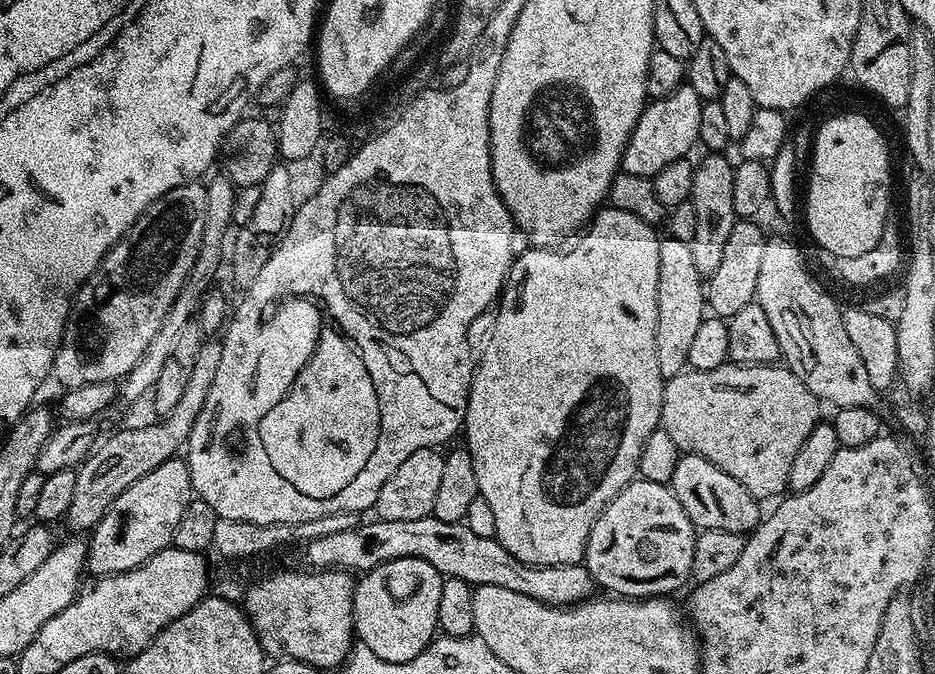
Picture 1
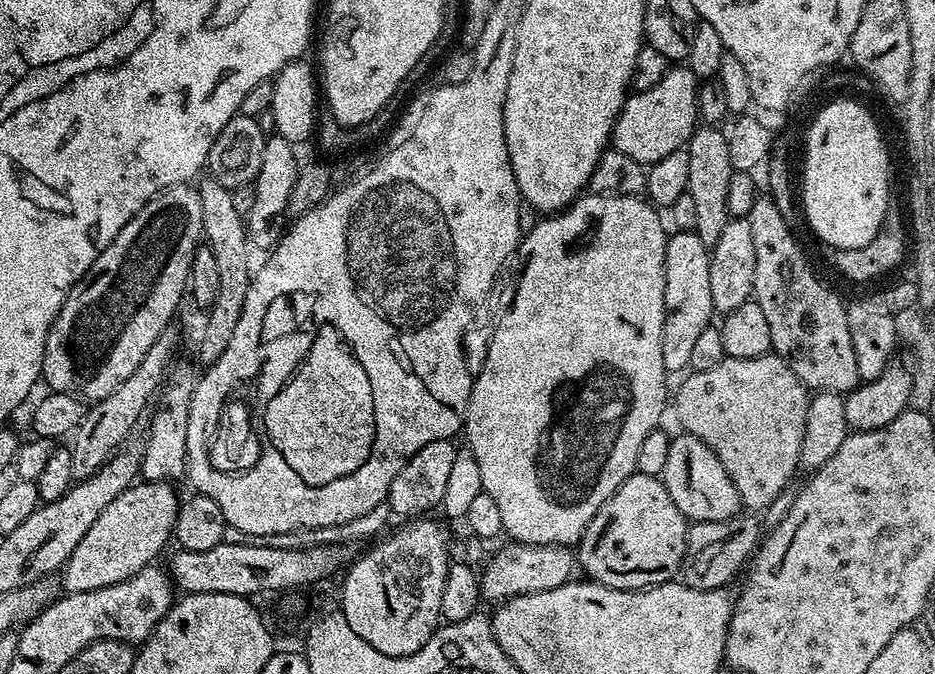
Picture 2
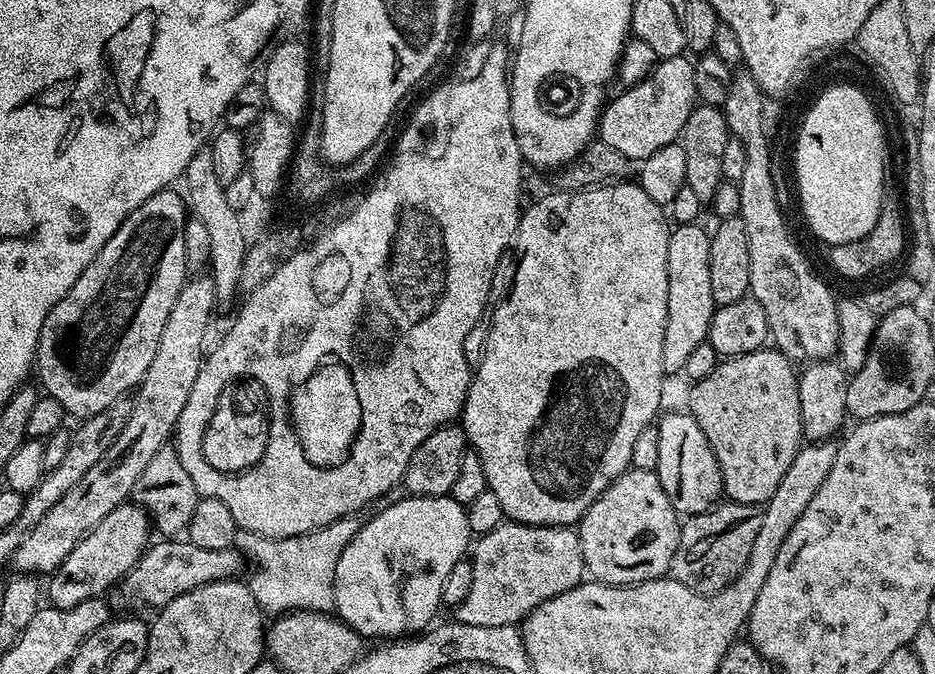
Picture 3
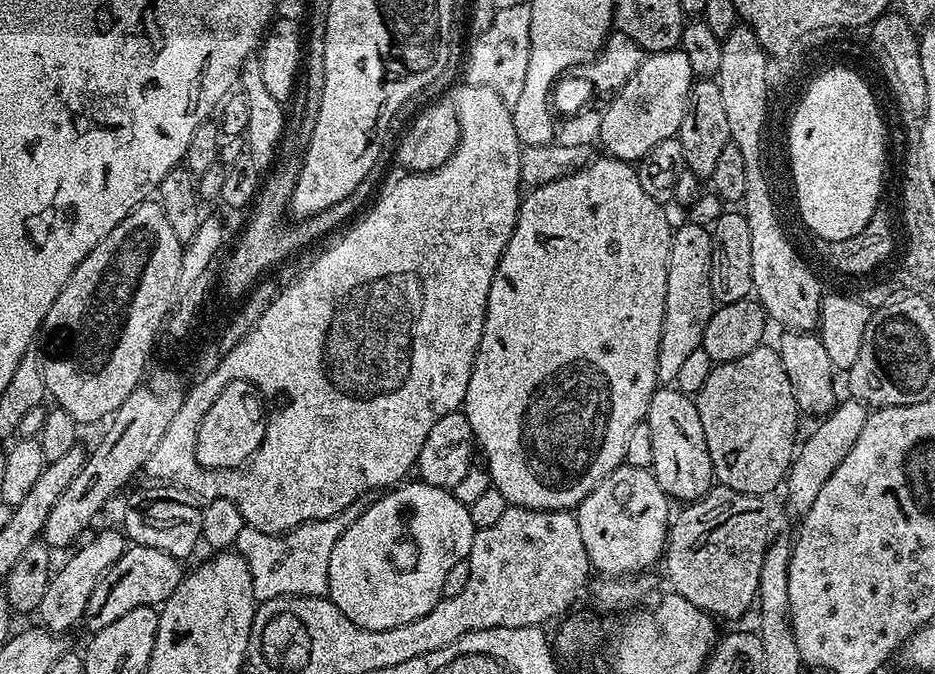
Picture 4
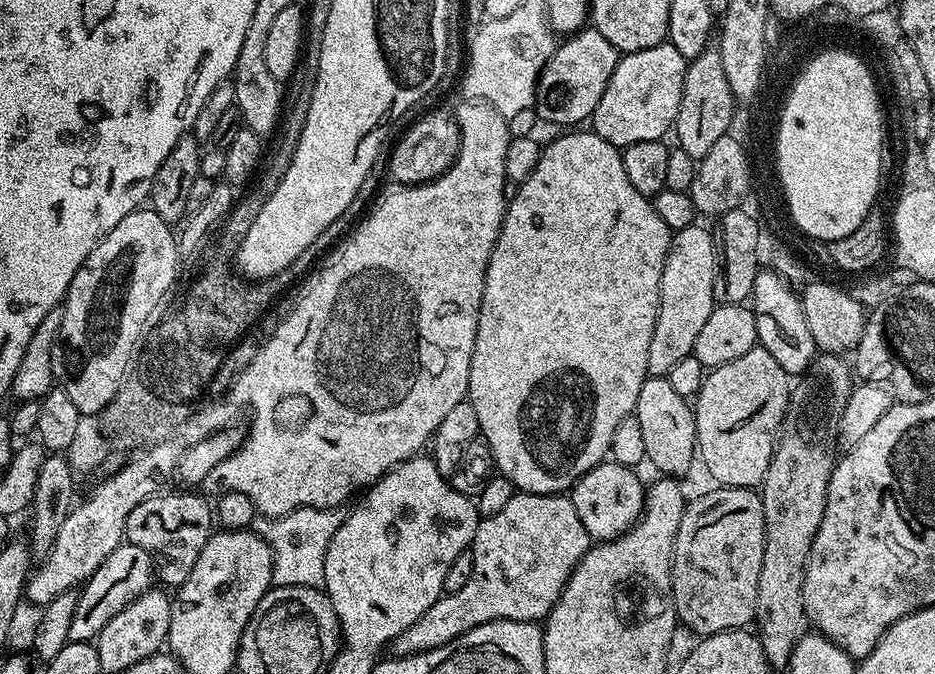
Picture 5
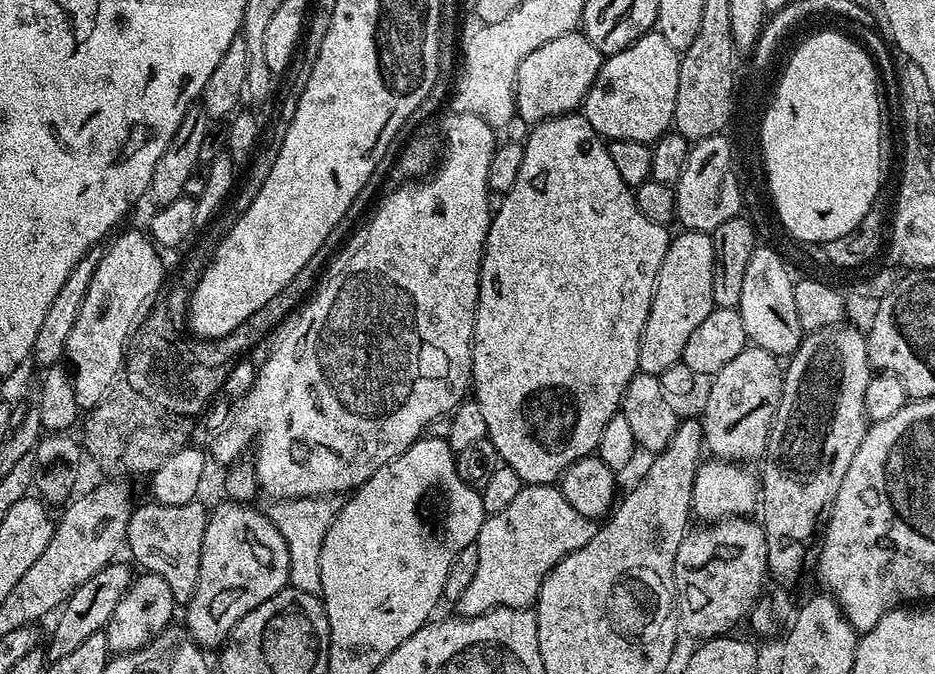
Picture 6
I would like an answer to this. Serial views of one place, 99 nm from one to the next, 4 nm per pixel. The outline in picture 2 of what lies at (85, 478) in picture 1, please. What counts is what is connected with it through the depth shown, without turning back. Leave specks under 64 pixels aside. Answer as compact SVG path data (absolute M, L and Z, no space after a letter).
M213 178L201 179L198 191L202 200L203 239L207 247L212 249L214 263L218 265L218 294L214 298L211 308L207 309L204 320L204 333L200 336L201 365L213 364L222 358L222 350L234 335L238 327L238 318L242 318L242 306L246 302L246 294L250 283L250 268L248 272L248 248L250 241L246 231L246 220L234 210L234 198L231 191L224 188Z

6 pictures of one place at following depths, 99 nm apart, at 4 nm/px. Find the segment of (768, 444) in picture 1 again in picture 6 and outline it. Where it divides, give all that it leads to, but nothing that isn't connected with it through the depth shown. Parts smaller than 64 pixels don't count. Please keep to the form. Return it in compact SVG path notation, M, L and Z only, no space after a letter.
M749 346L738 358L722 366L709 384L712 385L708 388L702 415L705 449L717 460L759 461L768 447L772 419L780 405L784 385L781 361L766 350Z

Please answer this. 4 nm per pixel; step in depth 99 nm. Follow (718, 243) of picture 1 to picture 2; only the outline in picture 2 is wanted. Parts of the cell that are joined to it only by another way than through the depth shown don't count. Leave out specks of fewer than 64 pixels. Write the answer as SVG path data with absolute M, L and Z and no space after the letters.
M700 126L688 139L687 150L690 154L690 182L688 193L694 198L696 226L694 231L706 245L713 245L722 238L722 230L730 219L726 206L726 193L730 190L730 178L733 174L730 162L730 146L727 135L716 126Z

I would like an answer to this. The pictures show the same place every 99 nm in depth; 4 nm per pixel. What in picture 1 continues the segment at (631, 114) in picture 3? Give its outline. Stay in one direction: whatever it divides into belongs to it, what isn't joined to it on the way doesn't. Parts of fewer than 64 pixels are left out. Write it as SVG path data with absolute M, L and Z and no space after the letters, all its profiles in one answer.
M685 82L678 90L674 90L674 94L651 101L645 107L624 147L620 159L621 169L639 176L649 178L656 176L658 170L670 166L670 162L685 159L689 155L688 151L700 144L698 125L701 123L701 98L698 94L694 94L694 90Z

